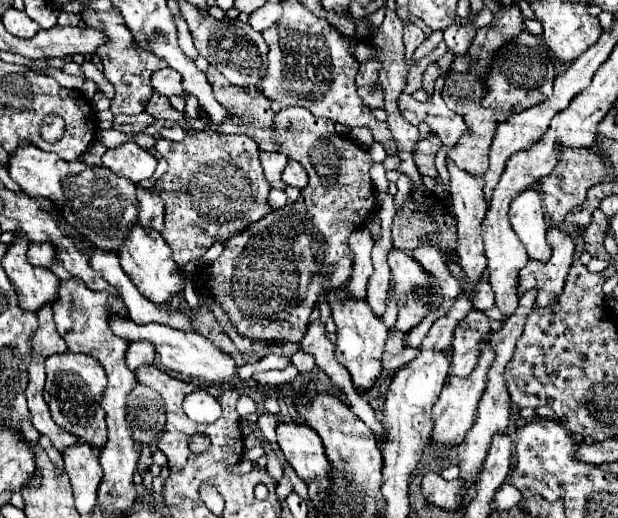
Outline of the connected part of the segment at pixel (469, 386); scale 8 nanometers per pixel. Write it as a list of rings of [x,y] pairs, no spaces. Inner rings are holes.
[[[485,342],[483,350],[481,350],[481,362],[475,366],[475,370],[467,378],[459,378],[459,376],[449,376],[447,378],[447,382],[443,386],[443,392],[439,396],[439,402],[433,408],[435,426],[433,426],[433,436],[431,438],[433,438],[433,444],[435,444],[437,450],[461,444],[467,430],[471,430],[471,426],[475,424],[475,414],[477,414],[477,408],[479,408],[479,400],[481,400],[481,394],[485,392],[487,374],[489,374],[489,368],[493,364],[493,354],[495,354],[495,350],[491,348],[491,344]]]

